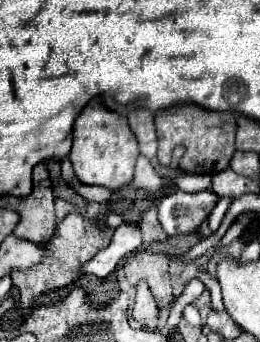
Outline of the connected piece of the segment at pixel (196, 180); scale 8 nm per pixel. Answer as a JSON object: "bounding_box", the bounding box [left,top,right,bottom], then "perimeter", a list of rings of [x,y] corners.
{"bounding_box":[175,173,211,191],"perimeter":[[[185,173],[175,179],[175,185],[183,191],[203,191],[211,187],[211,175],[197,175],[197,173]]]}

